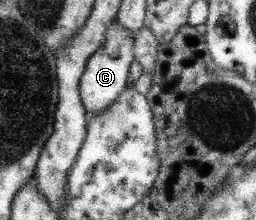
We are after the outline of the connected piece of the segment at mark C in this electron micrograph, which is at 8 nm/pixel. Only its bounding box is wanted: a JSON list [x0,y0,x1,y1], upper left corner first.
[79,19,134,115]

